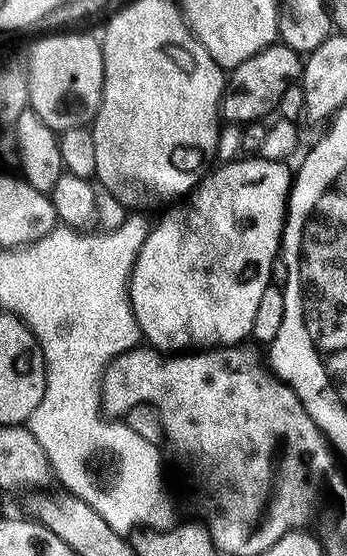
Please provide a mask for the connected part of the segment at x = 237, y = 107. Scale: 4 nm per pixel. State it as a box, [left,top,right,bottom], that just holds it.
[220,43,303,123]

